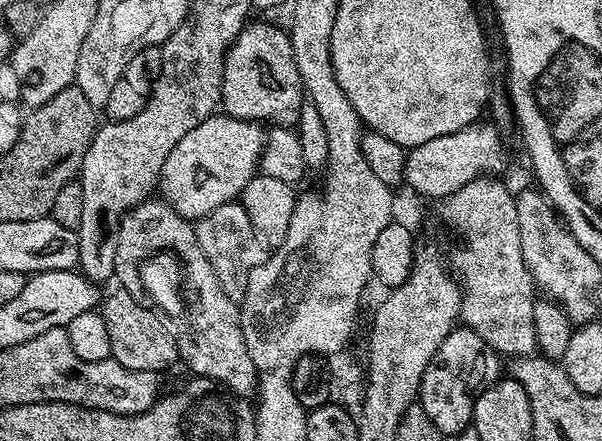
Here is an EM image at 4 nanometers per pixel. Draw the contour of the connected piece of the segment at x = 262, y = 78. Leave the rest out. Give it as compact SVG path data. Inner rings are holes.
M255 22L246 25L225 53L220 109L230 118L296 127L303 87L299 68L295 68L288 29L280 30L269 22Z

